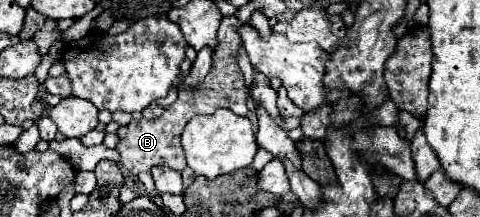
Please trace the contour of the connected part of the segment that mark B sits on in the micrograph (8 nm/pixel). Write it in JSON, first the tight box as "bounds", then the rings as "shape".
{"bounds":[116,17,248,175],"shape":[[[224,17],[218,29],[218,49],[214,51],[212,57],[212,69],[204,79],[204,85],[200,83],[194,89],[186,89],[180,87],[178,99],[158,117],[152,121],[140,119],[140,121],[130,121],[126,127],[118,127],[116,135],[118,135],[118,145],[116,151],[120,153],[120,167],[124,167],[130,175],[138,175],[138,173],[150,173],[152,167],[168,167],[174,171],[182,171],[186,167],[186,157],[182,153],[182,145],[180,145],[180,135],[186,127],[186,123],[194,117],[194,115],[210,115],[214,113],[218,107],[226,107],[230,111],[234,111],[236,115],[248,115],[248,87],[244,81],[242,71],[236,67],[236,59],[234,59],[234,45],[240,43],[238,39],[238,29],[242,27],[242,21],[238,17]]]}

